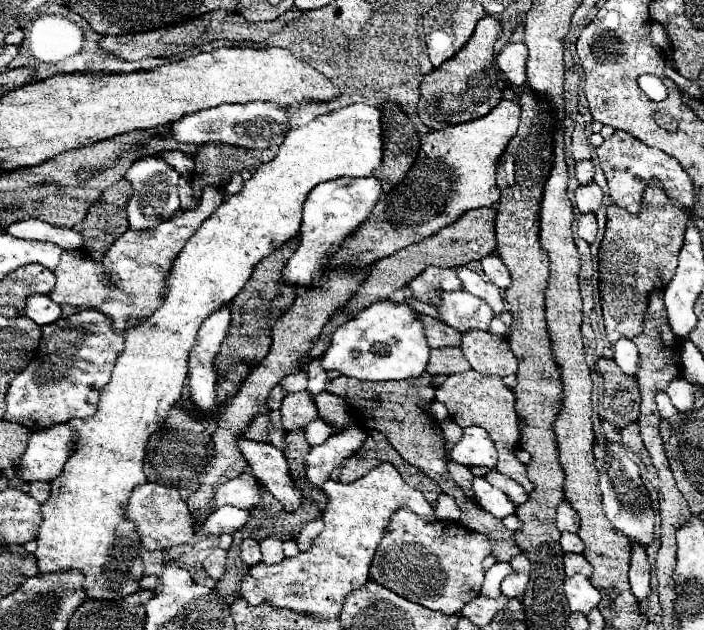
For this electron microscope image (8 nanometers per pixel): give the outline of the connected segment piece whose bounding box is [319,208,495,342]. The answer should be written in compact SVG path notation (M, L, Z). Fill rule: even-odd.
M493 208L469 210L457 222L453 222L451 226L445 226L441 232L437 232L437 234L433 234L433 236L429 236L429 238L425 238L425 240L421 240L421 242L417 242L413 246L401 248L401 250L397 250L397 254L393 254L389 258L381 258L377 264L373 264L369 268L369 274L367 274L365 282L357 288L357 292L349 298L349 302L345 302L345 306L341 306L339 310L335 310L335 314L323 326L319 340L329 342L331 334L339 326L343 326L347 320L351 320L355 314L359 314L361 310L365 310L373 302L385 300L385 298L391 296L391 292L401 290L403 286L407 286L427 266L457 268L457 266L463 266L467 262L479 260L479 258L491 254L493 250L495 250L495 210Z

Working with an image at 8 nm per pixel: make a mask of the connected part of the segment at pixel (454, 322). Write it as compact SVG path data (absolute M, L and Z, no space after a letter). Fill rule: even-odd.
M465 290L441 294L441 306L437 306L437 310L439 320L445 322L447 326L453 326L457 332L489 330L489 324L495 316L485 300Z

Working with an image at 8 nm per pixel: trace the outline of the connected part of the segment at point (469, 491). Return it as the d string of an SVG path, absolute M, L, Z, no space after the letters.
M449 462L449 472L451 472L453 480L457 482L457 486L467 494L467 498L475 500L475 492L473 492L473 478L475 476L471 474L471 470L465 466L459 466L455 462Z

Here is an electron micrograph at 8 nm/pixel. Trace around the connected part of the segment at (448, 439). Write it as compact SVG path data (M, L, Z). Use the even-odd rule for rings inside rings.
M449 418L449 420L445 420L445 422L441 424L441 430L443 432L443 436L445 436L447 458L450 460L451 448L453 448L453 446L459 441L463 430L461 430L461 427L457 426L457 424L455 424L451 418Z

